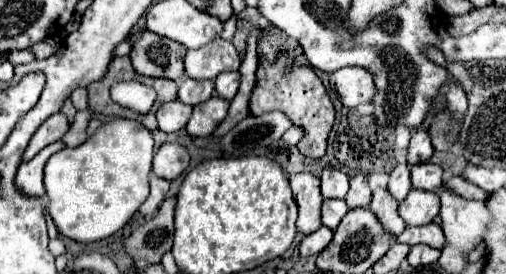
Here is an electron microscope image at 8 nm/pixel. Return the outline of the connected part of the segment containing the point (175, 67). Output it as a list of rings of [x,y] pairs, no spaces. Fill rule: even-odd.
[[[147,30],[131,32],[127,38],[133,48],[129,52],[131,64],[137,74],[151,78],[179,80],[185,76],[185,46]]]

